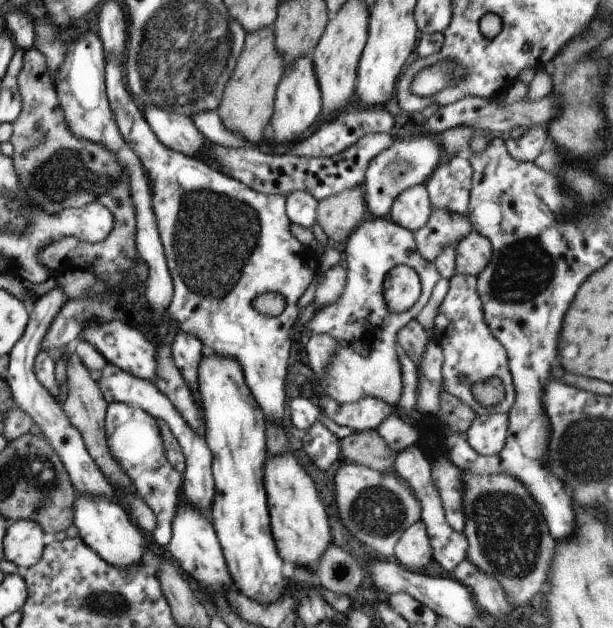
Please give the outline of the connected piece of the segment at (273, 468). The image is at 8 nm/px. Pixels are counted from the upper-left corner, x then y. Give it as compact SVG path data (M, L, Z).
M289 452L275 454L275 456L269 456L265 460L265 464L263 464L263 488L267 494L271 532L275 538L273 542L277 546L279 556L285 562L301 564L303 568L311 566L313 562L317 566L319 556L331 544L327 516L323 512L323 504L317 498L317 492L313 488L311 478L297 464L293 454L289 454Z

